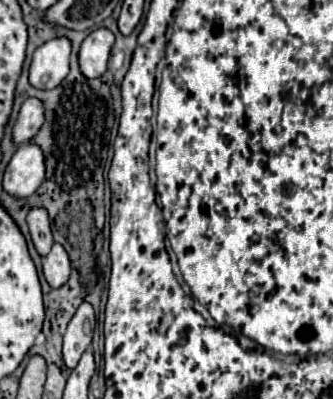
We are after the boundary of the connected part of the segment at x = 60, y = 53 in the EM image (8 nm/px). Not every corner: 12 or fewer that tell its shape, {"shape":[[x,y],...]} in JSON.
{"shape":[[45,42],[33,54],[29,82],[43,90],[69,74],[71,42]]}

